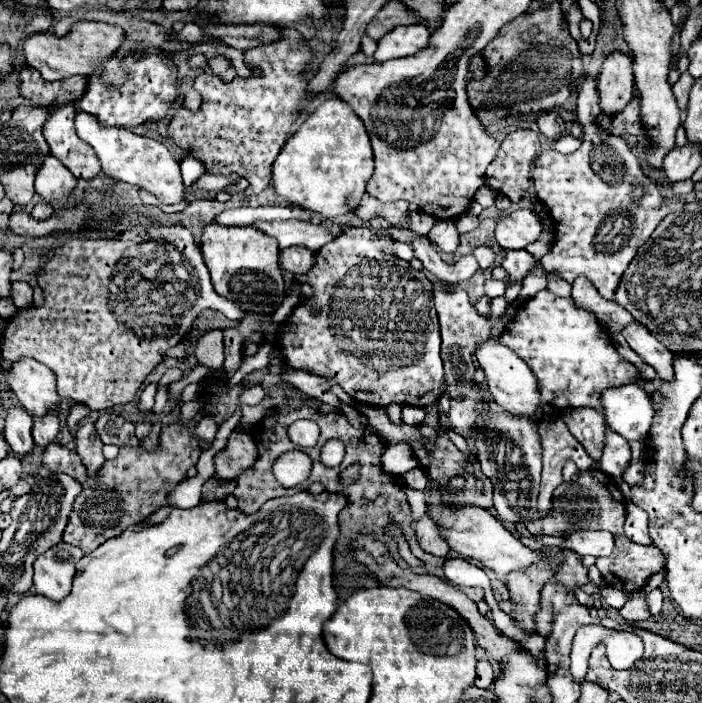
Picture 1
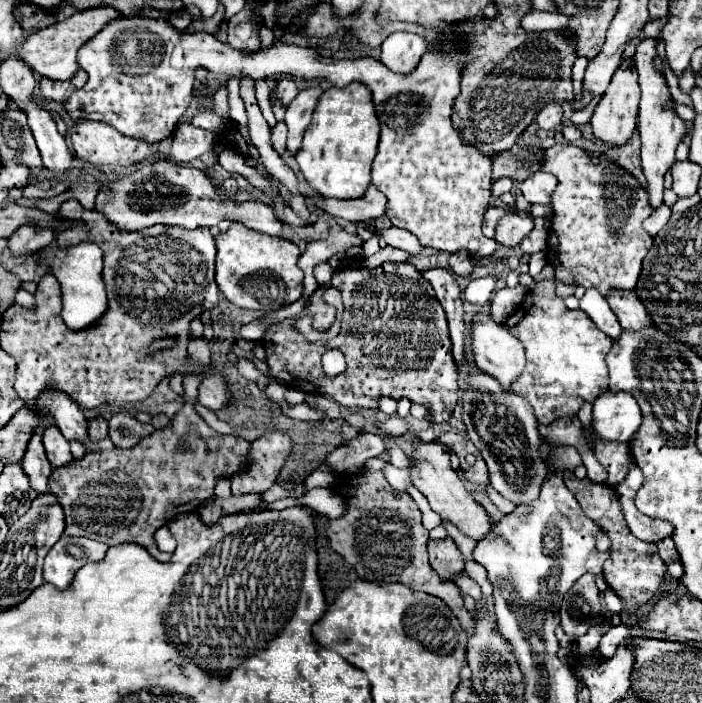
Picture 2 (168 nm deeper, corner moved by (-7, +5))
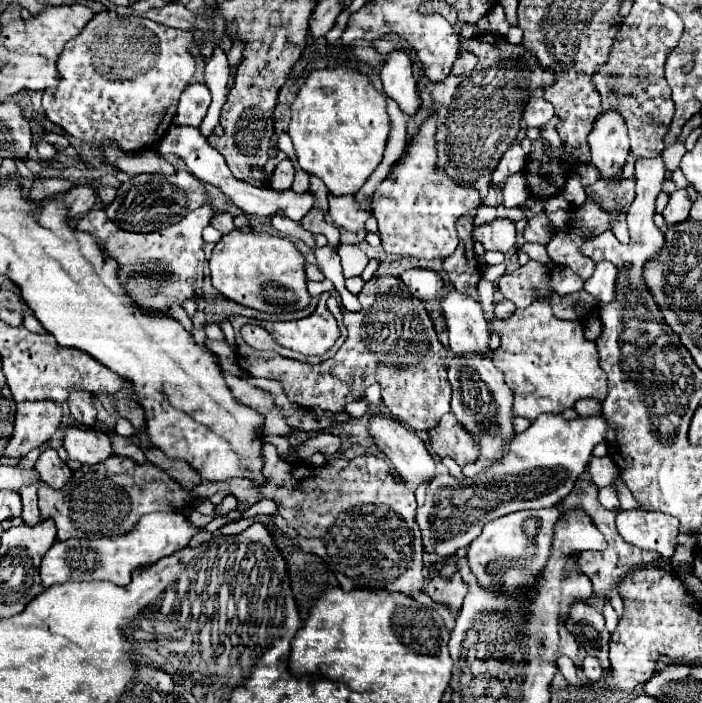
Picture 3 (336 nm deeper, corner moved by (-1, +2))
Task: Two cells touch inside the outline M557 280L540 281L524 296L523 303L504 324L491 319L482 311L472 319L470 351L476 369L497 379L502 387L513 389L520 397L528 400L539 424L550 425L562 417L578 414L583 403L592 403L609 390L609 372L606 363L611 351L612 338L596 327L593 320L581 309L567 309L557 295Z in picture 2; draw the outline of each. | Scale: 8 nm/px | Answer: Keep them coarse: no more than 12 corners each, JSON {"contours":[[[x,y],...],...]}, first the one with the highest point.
{"contours":[[[540,281],[503,326],[539,424],[609,390],[612,338]],[[482,311],[470,351],[476,369],[511,388],[526,364],[522,343]]]}

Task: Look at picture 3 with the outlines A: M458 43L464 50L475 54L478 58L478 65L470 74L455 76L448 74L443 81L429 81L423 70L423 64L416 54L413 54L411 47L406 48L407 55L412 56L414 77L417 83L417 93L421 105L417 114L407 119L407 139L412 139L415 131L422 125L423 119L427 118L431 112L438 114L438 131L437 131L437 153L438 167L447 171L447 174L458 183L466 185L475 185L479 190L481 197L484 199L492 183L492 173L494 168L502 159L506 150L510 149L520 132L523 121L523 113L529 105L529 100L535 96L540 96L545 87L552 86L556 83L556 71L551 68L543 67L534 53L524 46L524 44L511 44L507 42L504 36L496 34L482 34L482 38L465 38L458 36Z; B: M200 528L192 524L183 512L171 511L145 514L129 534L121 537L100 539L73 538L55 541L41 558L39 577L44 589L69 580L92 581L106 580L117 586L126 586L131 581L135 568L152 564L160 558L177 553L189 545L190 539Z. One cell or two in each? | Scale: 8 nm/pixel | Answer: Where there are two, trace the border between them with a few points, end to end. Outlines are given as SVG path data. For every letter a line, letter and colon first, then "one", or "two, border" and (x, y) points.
A: one
B: one

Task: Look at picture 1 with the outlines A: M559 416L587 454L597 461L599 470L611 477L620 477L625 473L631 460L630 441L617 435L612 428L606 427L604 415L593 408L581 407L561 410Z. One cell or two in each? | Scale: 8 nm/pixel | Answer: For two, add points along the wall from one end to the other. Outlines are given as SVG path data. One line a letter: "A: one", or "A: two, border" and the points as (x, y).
A: two, border (606, 427), (603, 432), (603, 447), (598, 461)

